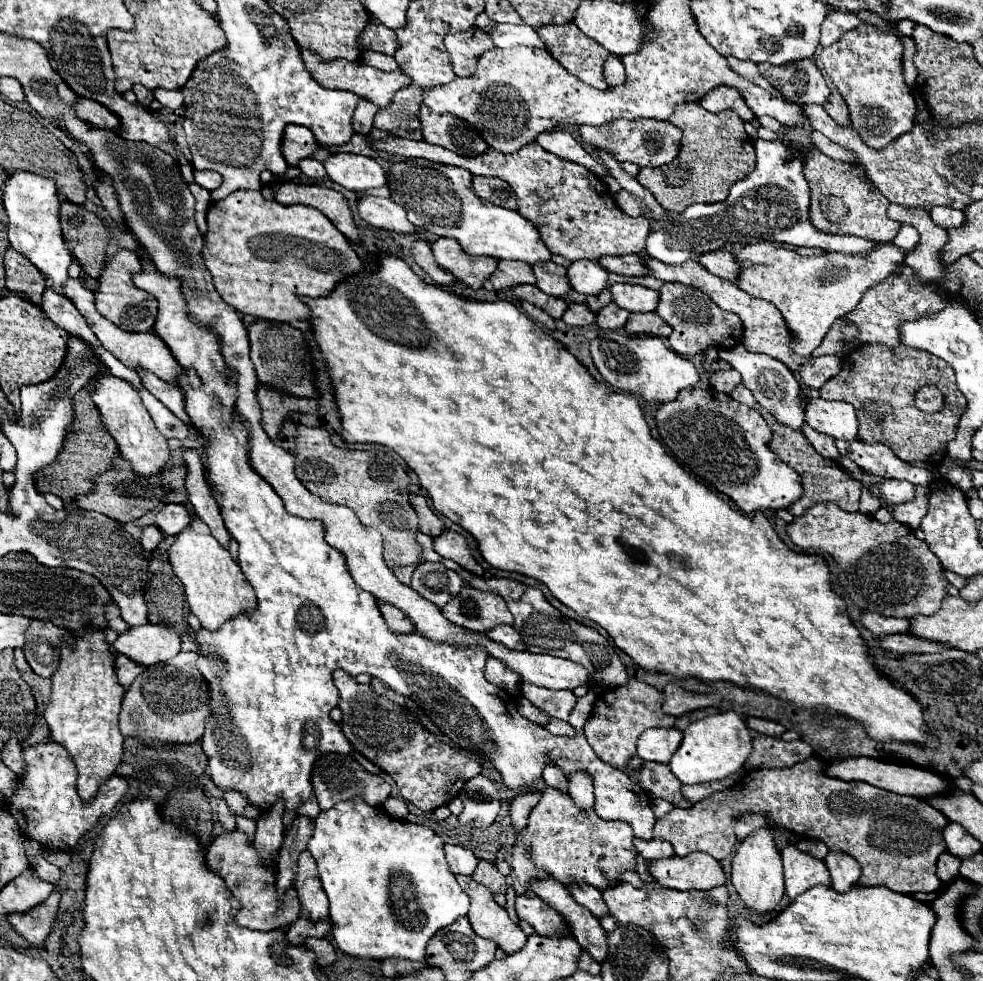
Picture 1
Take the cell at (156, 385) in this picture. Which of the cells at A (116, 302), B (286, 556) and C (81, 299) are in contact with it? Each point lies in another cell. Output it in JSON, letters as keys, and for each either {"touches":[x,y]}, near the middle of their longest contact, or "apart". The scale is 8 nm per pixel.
{"A":"apart","B":{"touches":[185,405]},"C":{"touches":[157,376]}}

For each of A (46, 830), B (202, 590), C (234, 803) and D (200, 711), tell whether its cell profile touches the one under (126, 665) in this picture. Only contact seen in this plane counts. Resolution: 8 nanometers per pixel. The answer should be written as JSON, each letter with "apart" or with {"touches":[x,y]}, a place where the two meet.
{"A":"apart","B":"apart","C":"apart","D":{"touches":[135,678]}}

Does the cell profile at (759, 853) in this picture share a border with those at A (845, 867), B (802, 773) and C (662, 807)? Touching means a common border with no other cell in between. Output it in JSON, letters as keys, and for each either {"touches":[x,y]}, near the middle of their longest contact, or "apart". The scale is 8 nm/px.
{"A":"apart","B":{"touches":[734,850]},"C":"apart"}

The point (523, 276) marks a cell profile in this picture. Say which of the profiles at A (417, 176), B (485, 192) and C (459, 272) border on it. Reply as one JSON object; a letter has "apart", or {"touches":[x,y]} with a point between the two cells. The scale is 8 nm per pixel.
{"A":{"touches":[517,260]},"B":"apart","C":{"touches":[495,269]}}

